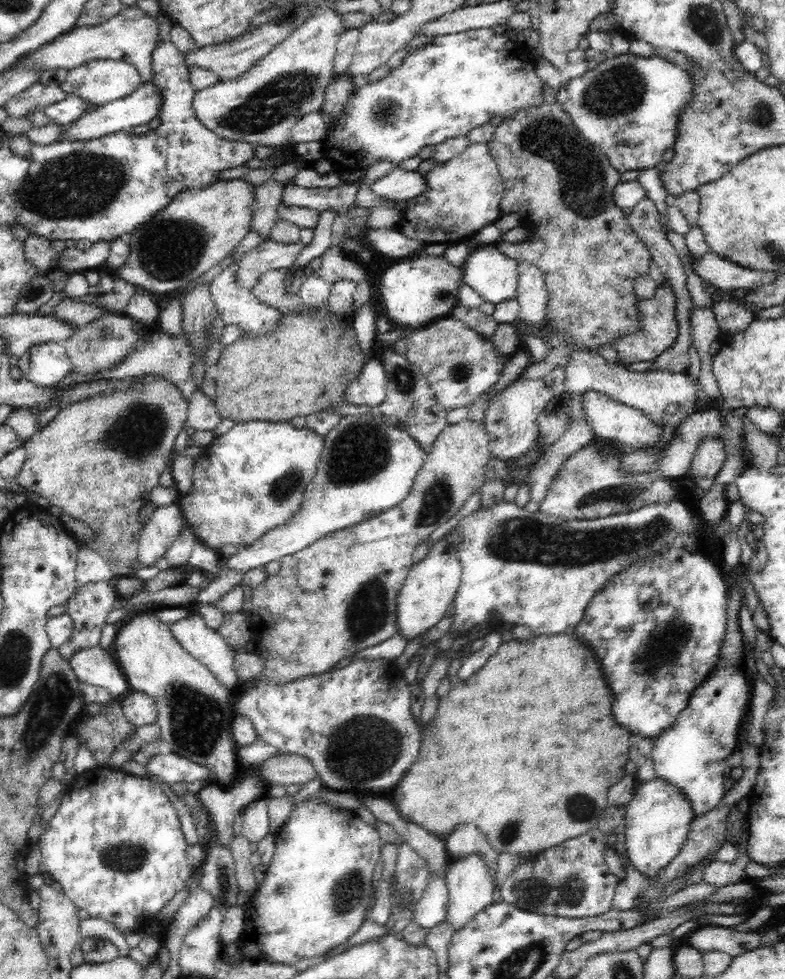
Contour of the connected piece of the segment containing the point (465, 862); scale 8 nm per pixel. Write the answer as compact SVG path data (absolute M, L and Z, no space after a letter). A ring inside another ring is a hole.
M469 854L465 857L451 856L446 868L446 889L448 893L446 921L456 930L461 929L472 917L493 903L495 885L486 859L482 855Z

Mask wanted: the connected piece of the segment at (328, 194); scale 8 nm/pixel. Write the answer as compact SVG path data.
M364 175L353 183L342 183L329 188L307 188L293 183L287 184L280 199L281 205L311 208L319 213L332 209L334 214L341 215L354 204L360 184L364 182Z

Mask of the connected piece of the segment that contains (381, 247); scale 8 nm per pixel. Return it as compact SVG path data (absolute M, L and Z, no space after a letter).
M368 227L363 232L363 238L371 245L377 254L392 258L406 259L420 252L419 248L426 246L417 240L406 238L397 229L374 229Z

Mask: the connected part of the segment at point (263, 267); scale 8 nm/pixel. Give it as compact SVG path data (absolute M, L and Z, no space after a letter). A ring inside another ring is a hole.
M270 238L262 241L254 250L250 250L238 264L238 283L250 289L256 284L258 277L268 270L289 268L300 256L300 250L307 244L300 241L296 244L283 245Z

